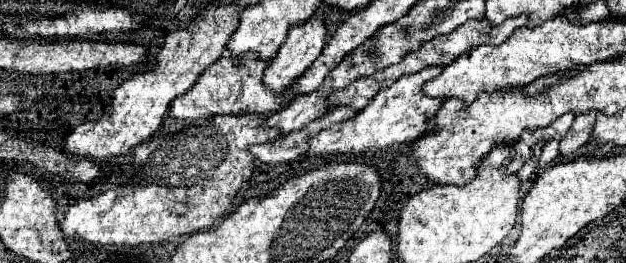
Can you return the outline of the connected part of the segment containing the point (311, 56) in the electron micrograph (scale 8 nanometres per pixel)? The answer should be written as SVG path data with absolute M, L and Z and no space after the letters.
M311 17L299 27L293 27L279 47L277 55L267 63L263 85L275 93L285 91L305 73L321 55L325 45L325 25L319 17Z

